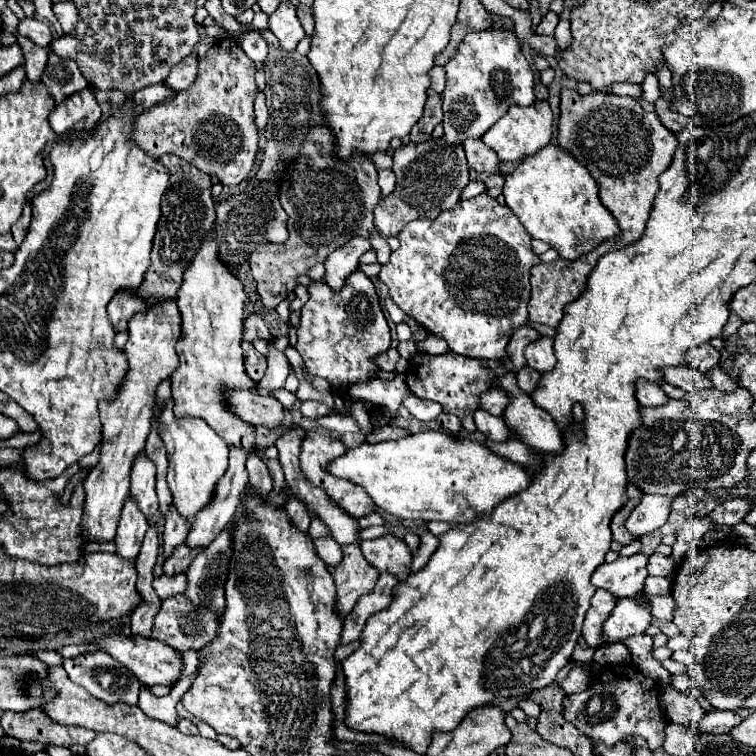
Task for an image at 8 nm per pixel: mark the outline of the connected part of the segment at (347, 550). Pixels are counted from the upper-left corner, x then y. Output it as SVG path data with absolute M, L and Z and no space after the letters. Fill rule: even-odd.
M355 544L343 546L343 562L329 568L329 572L337 584L337 608L341 618L353 610L359 596L373 590L379 578L379 570L365 562L361 548Z

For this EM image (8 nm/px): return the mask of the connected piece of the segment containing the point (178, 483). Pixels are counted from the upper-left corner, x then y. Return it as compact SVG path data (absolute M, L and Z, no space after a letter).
M167 400L159 416L159 434L169 458L167 484L173 494L173 506L177 508L179 516L193 524L197 512L201 512L215 498L217 482L221 476L225 476L229 466L229 446L221 442L217 432L201 418L175 418L171 400Z

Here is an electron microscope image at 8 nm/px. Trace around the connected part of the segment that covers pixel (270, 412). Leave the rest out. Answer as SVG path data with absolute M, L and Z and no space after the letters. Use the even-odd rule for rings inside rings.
M231 390L227 398L233 414L243 418L245 422L253 422L255 426L265 426L269 430L283 428L285 412L279 400L253 394L249 390Z

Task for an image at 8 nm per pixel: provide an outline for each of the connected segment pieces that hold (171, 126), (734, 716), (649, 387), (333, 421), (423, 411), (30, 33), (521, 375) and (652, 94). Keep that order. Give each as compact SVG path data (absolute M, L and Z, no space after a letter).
M237 38L217 40L207 56L199 60L197 78L187 90L155 104L133 120L133 144L139 144L151 158L171 152L201 172L215 174L221 184L239 184L251 172L257 154L259 134L253 122L255 72L255 64L245 56Z
M709 710L705 712L699 730L705 734L727 734L733 726L741 724L741 716L733 710Z
M637 380L635 384L635 398L639 400L641 406L661 406L665 404L669 398L667 394L659 388L659 384L649 382L649 380Z
M331 412L331 414L327 414L327 416L319 416L319 418L315 418L315 422L317 422L317 426L327 428L327 430L331 430L331 432L335 432L335 434L357 432L357 430L359 430L353 418L341 416L341 414L337 414L337 412Z
M409 394L409 396L403 400L403 406L405 406L417 420L435 420L435 418L441 414L441 406L437 406L437 402L417 398L415 394Z
M23 18L17 26L17 34L31 38L39 46L49 46L49 42L53 40L53 34L51 34L49 26L35 20L35 18Z
M525 366L525 368L521 368L521 370L517 372L517 384L519 384L519 388L521 388L523 392L527 392L527 394L531 394L531 392L537 388L539 380L541 380L541 374L539 374L537 370L529 368L529 366Z
M647 74L645 76L645 82L643 82L643 98L645 100L657 100L659 98L659 82L653 74Z

